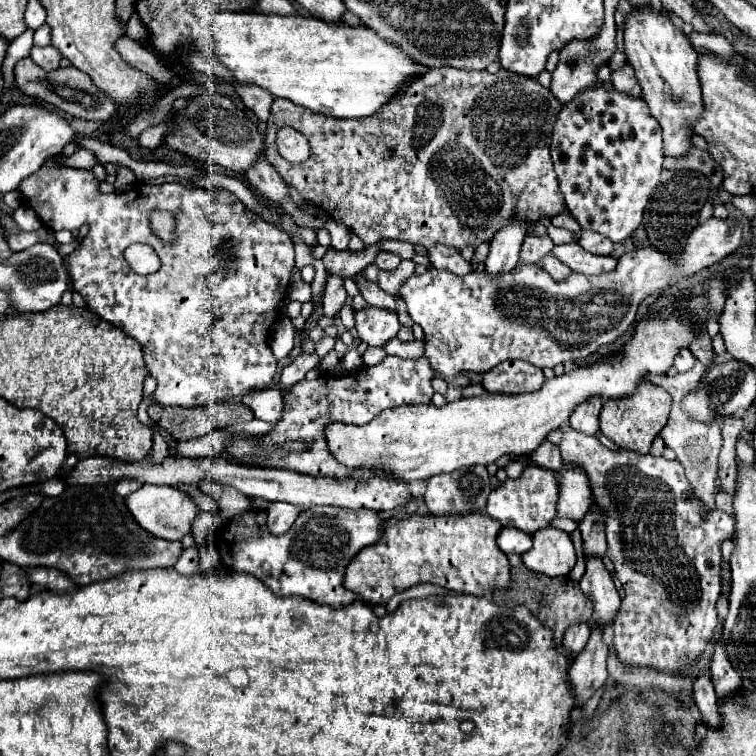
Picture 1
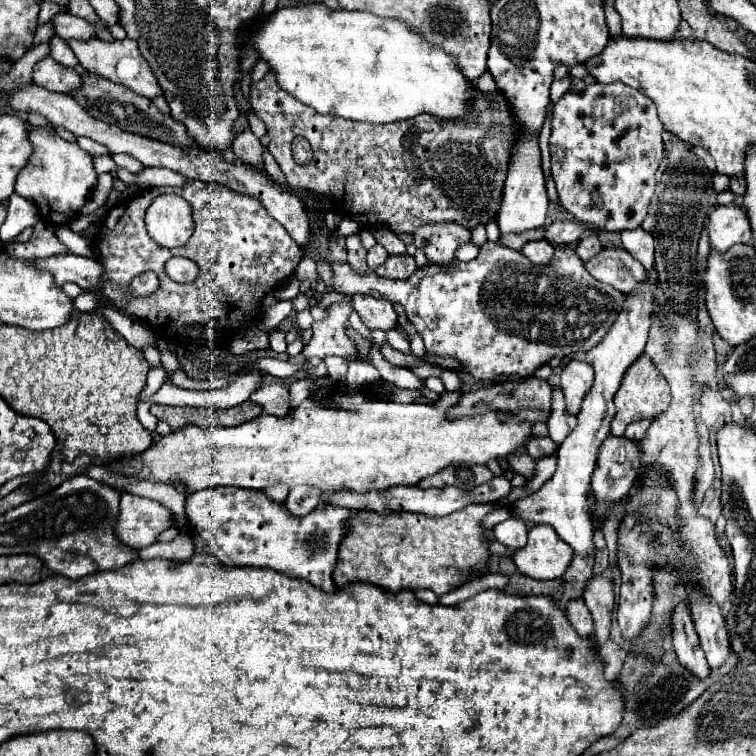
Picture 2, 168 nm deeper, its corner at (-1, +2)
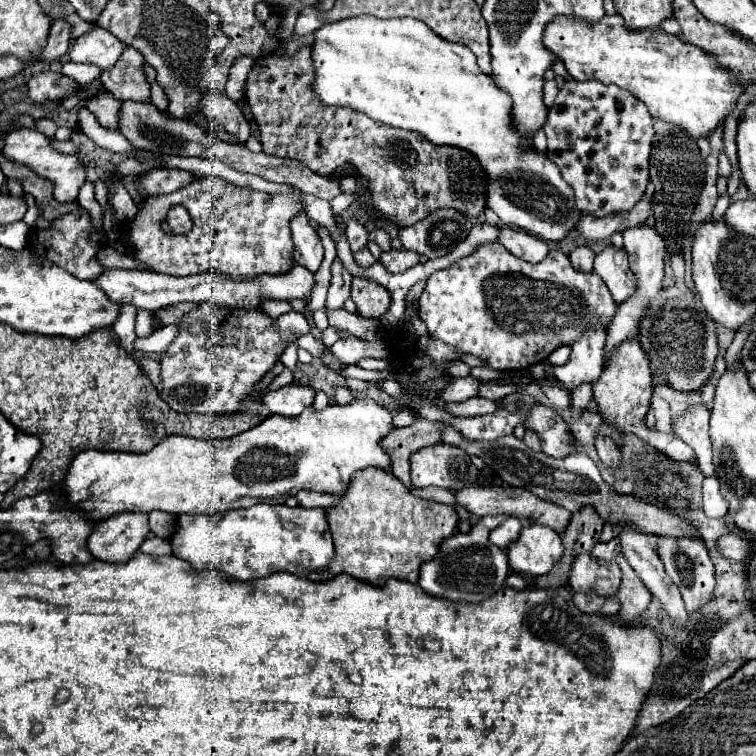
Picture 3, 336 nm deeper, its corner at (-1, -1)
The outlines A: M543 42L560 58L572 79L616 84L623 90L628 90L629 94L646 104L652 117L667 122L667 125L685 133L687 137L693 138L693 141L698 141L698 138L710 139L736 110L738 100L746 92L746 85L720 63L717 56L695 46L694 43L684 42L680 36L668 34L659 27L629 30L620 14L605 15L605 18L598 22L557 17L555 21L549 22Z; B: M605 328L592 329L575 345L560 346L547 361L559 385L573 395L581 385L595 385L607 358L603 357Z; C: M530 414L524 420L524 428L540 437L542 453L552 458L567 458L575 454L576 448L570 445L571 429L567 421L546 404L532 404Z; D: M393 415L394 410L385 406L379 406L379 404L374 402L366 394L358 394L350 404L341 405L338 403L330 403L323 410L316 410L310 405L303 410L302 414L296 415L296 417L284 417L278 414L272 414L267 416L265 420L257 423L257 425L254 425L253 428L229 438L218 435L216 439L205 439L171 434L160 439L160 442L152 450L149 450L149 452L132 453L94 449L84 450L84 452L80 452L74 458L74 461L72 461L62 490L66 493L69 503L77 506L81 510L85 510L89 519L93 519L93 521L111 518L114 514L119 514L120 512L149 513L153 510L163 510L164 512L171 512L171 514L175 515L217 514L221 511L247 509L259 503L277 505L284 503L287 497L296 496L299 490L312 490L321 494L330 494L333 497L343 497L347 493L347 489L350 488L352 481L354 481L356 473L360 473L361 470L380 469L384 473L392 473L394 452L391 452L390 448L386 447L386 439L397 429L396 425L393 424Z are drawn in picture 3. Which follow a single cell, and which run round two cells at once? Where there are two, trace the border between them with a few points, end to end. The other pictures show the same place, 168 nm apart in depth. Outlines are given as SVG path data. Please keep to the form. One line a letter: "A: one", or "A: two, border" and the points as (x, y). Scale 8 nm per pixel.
A: one
B: two, border (571, 347), (567, 361), (563, 365), (557, 365), (551, 369)
C: one
D: one

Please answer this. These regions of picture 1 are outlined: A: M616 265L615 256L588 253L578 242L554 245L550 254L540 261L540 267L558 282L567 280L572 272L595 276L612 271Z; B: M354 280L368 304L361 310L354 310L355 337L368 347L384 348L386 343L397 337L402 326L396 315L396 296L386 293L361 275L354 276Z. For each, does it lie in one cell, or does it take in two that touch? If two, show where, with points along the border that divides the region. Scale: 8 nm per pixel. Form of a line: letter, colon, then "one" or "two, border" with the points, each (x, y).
A: two, border (550, 254), (561, 261), (572, 271)
B: two, border (368, 304), (387, 308), (395, 312)

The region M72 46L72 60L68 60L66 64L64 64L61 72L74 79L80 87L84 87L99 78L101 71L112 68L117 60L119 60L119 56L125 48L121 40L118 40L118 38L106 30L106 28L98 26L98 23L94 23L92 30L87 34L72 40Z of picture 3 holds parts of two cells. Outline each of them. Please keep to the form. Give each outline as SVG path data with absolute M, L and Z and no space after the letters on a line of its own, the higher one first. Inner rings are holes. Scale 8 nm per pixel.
M94 23L92 30L72 40L71 56L77 63L90 63L101 71L108 70L119 60L125 45L106 28Z
M68 60L66 64L64 64L61 72L74 79L80 87L84 87L99 78L101 70L98 66L90 63L77 63L73 60Z

